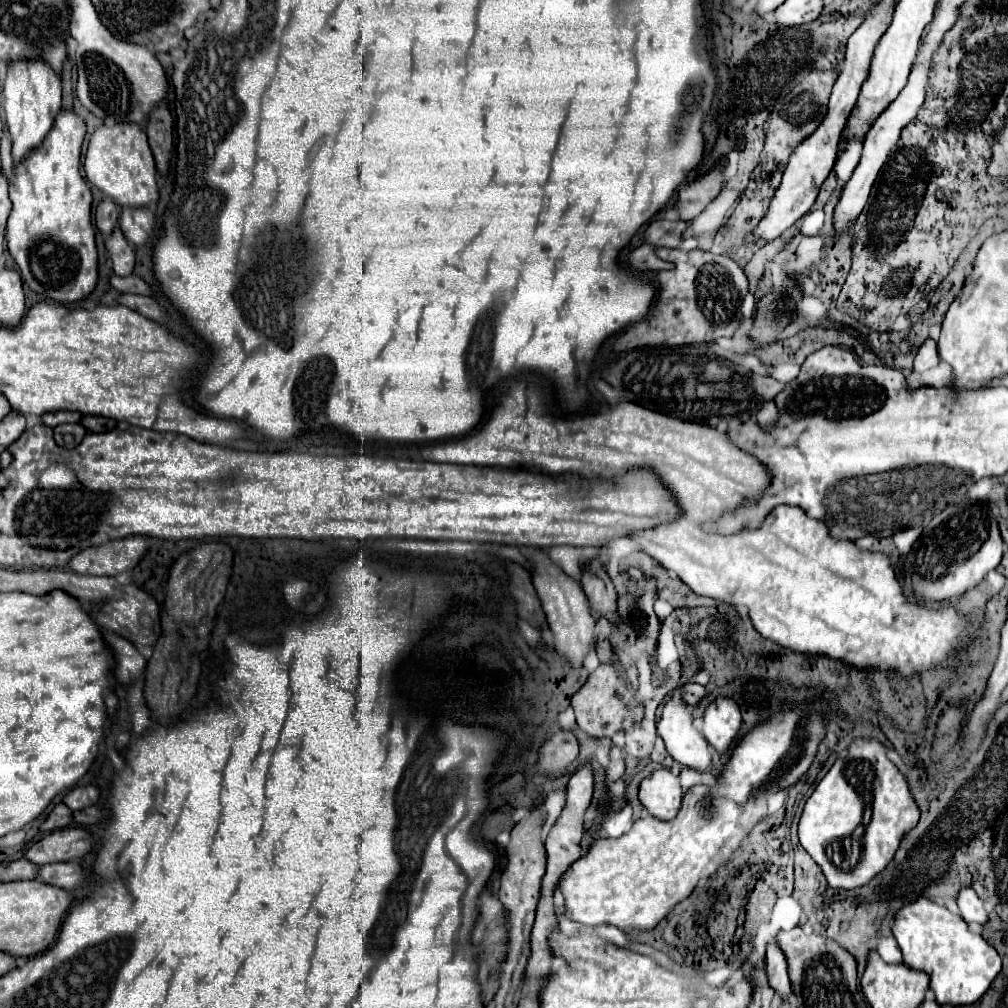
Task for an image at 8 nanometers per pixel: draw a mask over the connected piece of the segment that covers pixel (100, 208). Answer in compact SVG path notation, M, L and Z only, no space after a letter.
M104 198L98 206L96 206L96 228L102 232L102 234L110 234L110 230L118 224L118 206L110 200L110 198Z

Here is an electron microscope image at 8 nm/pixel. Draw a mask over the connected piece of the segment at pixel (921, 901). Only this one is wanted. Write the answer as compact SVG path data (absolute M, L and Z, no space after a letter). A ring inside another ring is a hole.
M924 896L904 904L896 912L892 932L904 962L930 976L930 990L936 994L938 1004L974 1004L990 988L1002 968L998 952L980 934L970 932L968 924L958 914L952 914L948 908Z

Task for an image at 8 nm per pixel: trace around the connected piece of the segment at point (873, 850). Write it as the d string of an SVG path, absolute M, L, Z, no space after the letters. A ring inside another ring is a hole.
M876 738L854 740L842 758L836 758L828 774L818 782L816 790L804 804L804 812L798 824L798 838L804 850L822 868L828 884L832 888L858 888L870 882L886 864L894 858L902 836L918 824L920 812L910 794L904 774L886 756L886 746Z

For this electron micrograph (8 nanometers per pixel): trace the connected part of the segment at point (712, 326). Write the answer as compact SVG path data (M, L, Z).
M658 248L656 254L662 260L674 262L674 270L662 270L656 274L658 298L646 320L628 326L616 340L614 350L634 350L640 346L684 346L684 344L706 344L716 342L720 336L732 336L740 326L740 304L748 294L748 280L744 270L728 256L716 256L704 250L670 250Z

